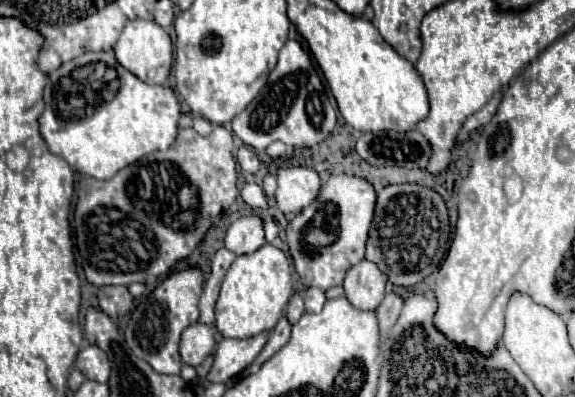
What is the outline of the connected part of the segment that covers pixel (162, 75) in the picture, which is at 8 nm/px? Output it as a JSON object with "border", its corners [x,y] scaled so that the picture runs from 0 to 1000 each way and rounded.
{"border":[[[237,45],[223,55],[198,116],[198,136],[219,176],[226,176],[233,191],[257,212],[285,212],[299,171],[299,101],[289,86],[289,76],[275,65],[268,50]]]}

